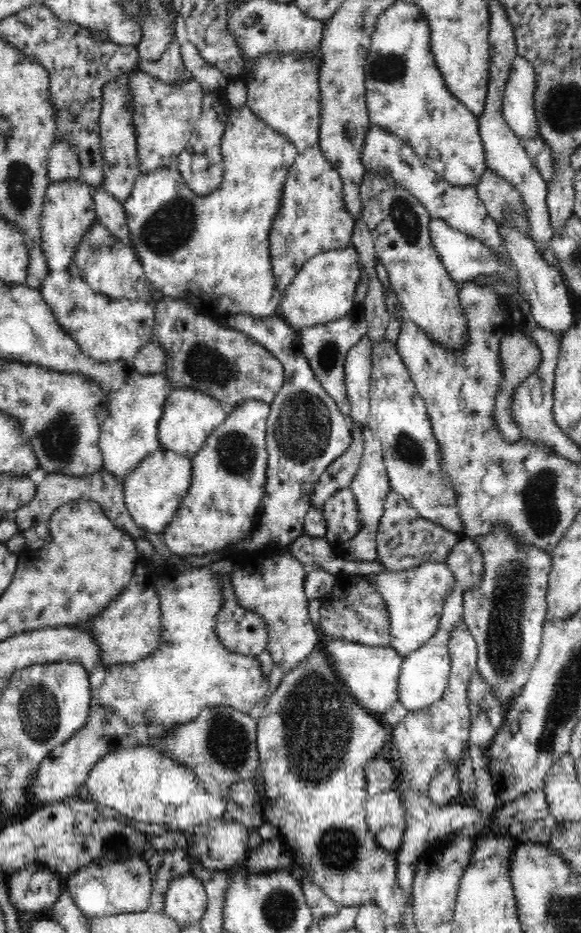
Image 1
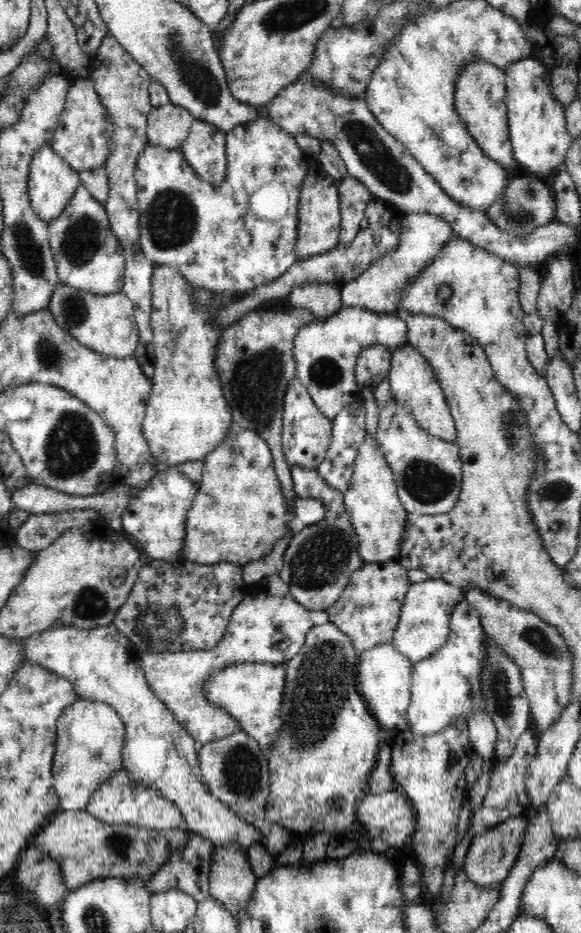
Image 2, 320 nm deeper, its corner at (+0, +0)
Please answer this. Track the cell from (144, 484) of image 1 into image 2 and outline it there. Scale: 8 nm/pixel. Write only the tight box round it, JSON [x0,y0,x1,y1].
[121,457,205,563]

